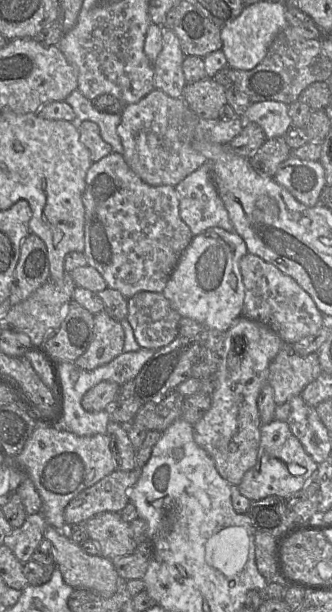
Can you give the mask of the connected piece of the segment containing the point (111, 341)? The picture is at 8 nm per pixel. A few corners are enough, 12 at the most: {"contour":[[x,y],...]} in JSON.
{"contour":[[94,315],[92,342],[74,363],[94,370],[122,354],[121,323]]}

